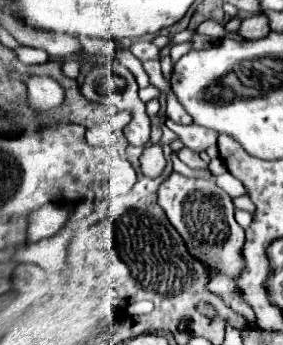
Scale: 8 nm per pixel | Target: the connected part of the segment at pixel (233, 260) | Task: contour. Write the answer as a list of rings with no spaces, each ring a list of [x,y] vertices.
[[[170,174],[170,178],[166,178],[158,188],[158,204],[166,212],[172,226],[184,238],[190,254],[212,270],[212,280],[208,284],[208,290],[222,296],[230,308],[234,308],[248,322],[254,324],[256,322],[254,312],[240,298],[238,288],[236,288],[236,280],[238,280],[240,272],[244,270],[246,262],[242,256],[244,230],[234,220],[232,198],[224,190],[220,190],[214,180],[186,178],[182,174]]]

